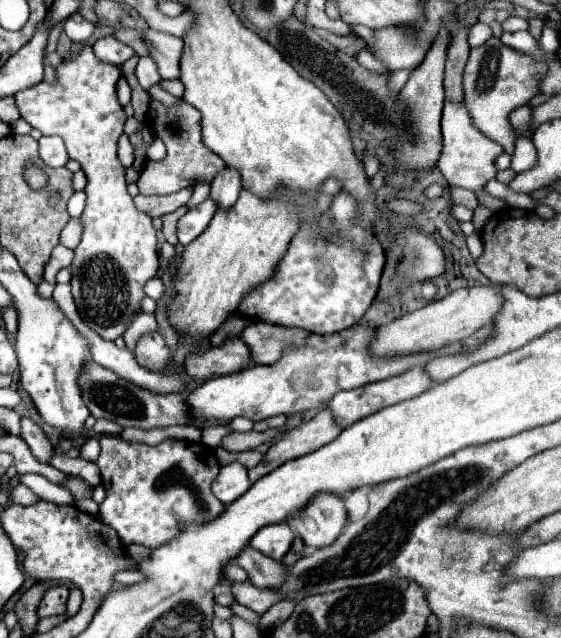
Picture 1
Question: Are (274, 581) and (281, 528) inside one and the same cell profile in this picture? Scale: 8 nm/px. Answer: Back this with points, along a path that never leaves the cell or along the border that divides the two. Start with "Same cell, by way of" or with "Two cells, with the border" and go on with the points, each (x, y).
Two cells, with the border (249, 544), (253, 546), (253, 549), (261, 551), (261, 553), (268, 555), (271, 559), (275, 559), (275, 561), (282, 562)

